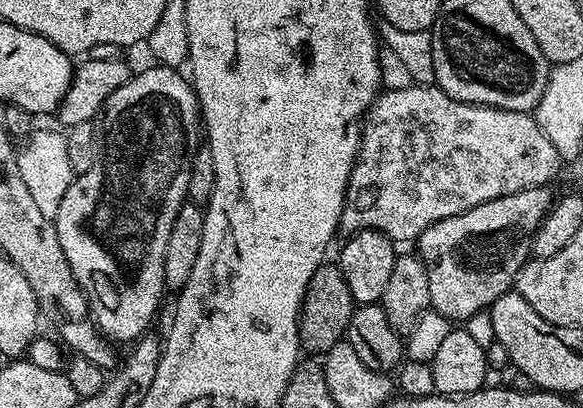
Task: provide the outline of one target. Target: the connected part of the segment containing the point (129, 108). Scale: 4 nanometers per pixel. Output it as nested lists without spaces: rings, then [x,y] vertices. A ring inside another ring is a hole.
[[[154,68],[143,70],[138,77],[130,76],[129,82],[107,99],[99,114],[95,163],[91,171],[74,176],[55,218],[59,247],[67,255],[71,275],[75,275],[81,294],[89,300],[93,322],[113,343],[136,342],[152,323],[161,296],[166,296],[163,251],[167,251],[171,223],[186,204],[193,157],[199,148],[197,140],[203,137],[201,107],[192,84],[186,78],[184,81],[176,68]]]

